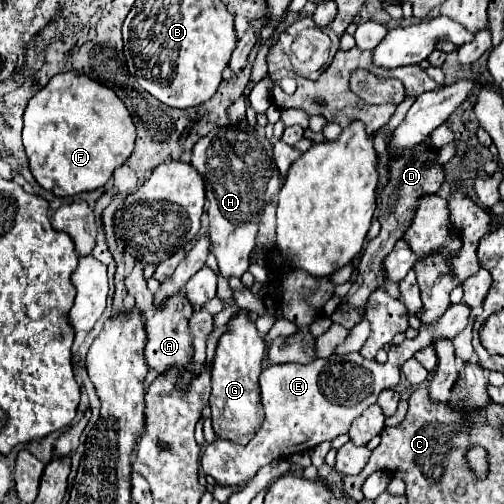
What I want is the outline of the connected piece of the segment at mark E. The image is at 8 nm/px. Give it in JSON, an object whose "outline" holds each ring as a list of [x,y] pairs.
{"outline":[[[457,303],[451,305],[435,323],[421,323],[419,335],[415,339],[405,339],[401,345],[391,345],[387,363],[365,359],[359,353],[347,353],[315,359],[307,365],[263,365],[259,385],[265,421],[261,429],[245,447],[229,441],[215,441],[207,445],[201,457],[205,475],[211,475],[219,487],[245,485],[263,465],[287,459],[293,453],[309,451],[323,441],[333,441],[335,437],[347,433],[353,419],[371,407],[381,391],[397,387],[401,365],[407,359],[411,359],[423,347],[433,347],[439,339],[457,337],[467,327],[469,313],[471,309],[467,305]]]}

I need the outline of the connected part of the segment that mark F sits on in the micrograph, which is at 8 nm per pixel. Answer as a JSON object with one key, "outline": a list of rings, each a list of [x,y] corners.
{"outline":[[[67,71],[51,81],[25,109],[23,147],[35,181],[57,197],[71,197],[103,187],[135,147],[135,125],[113,89],[79,71]]]}

